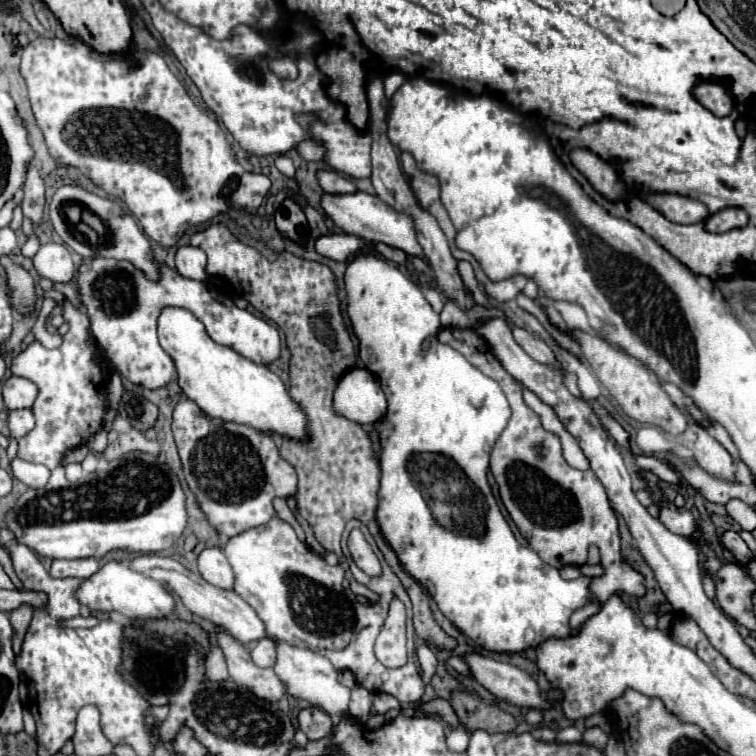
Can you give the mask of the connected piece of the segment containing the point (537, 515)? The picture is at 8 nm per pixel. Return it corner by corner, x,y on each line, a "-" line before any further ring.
446,326
438,332
436,338
438,342
450,344
454,350
464,354
468,362
472,362
482,374
496,380
510,402
512,418
492,448
490,470
494,474
494,480
500,486
500,498
510,518
520,528
530,548
546,564
554,568
582,566
586,564
588,546
596,544
600,548
604,576
594,578
594,582
590,584
590,592
592,598
596,598
601,604
587,604
576,610
570,617
571,629
578,629
616,592
624,592
635,597
643,596
646,587
642,576
632,566
620,560
618,520
614,510
610,508
604,486
600,484
596,474
592,470
582,472
568,466
568,462
562,456
560,438
542,428
540,416
530,406
526,406
522,398
524,388
504,370
504,366
492,354
490,344
476,330

